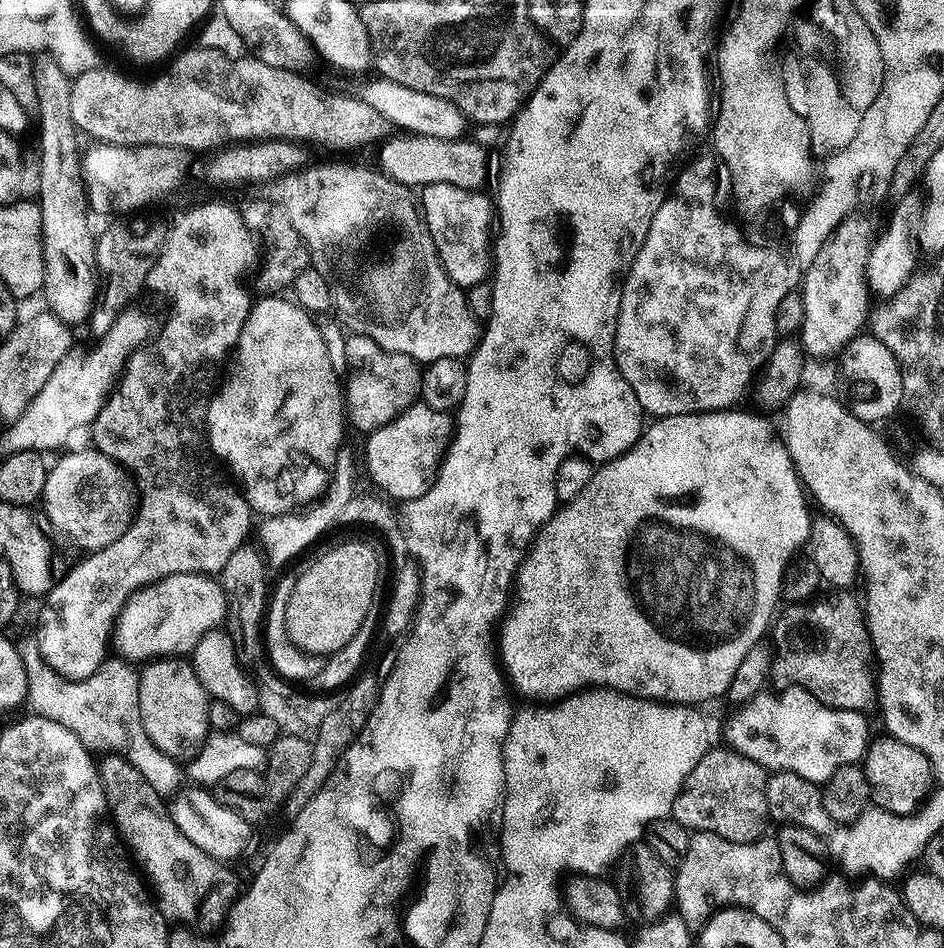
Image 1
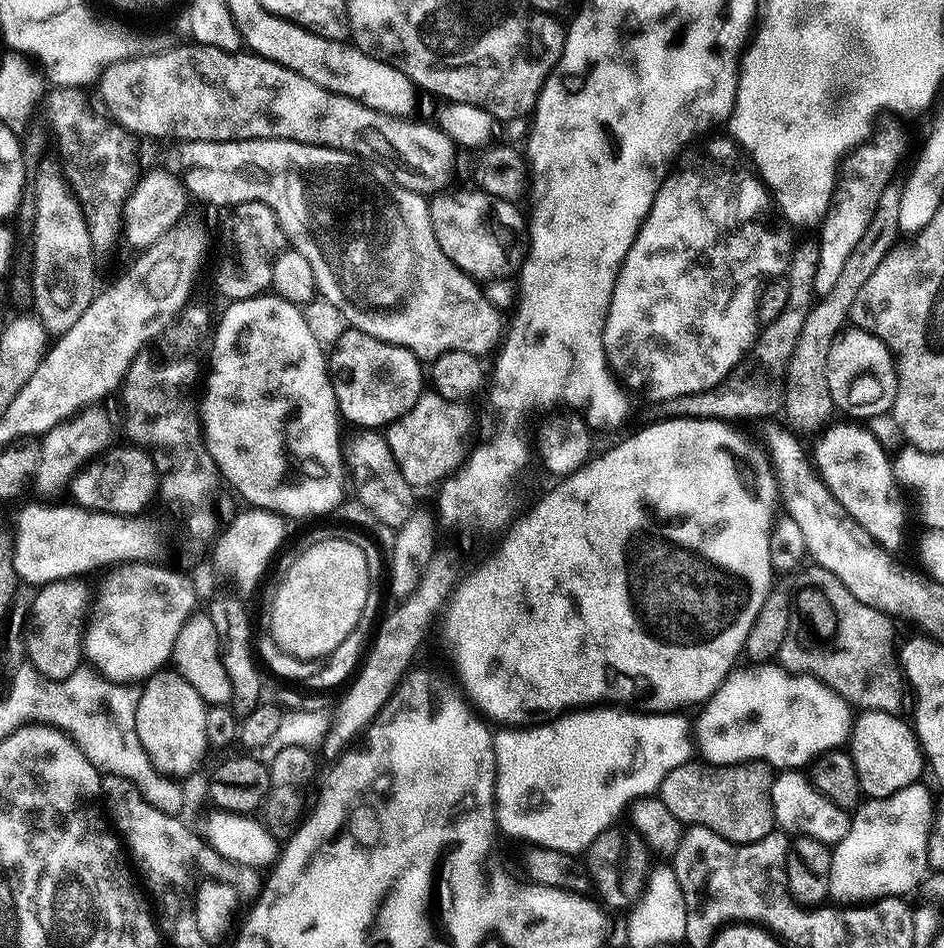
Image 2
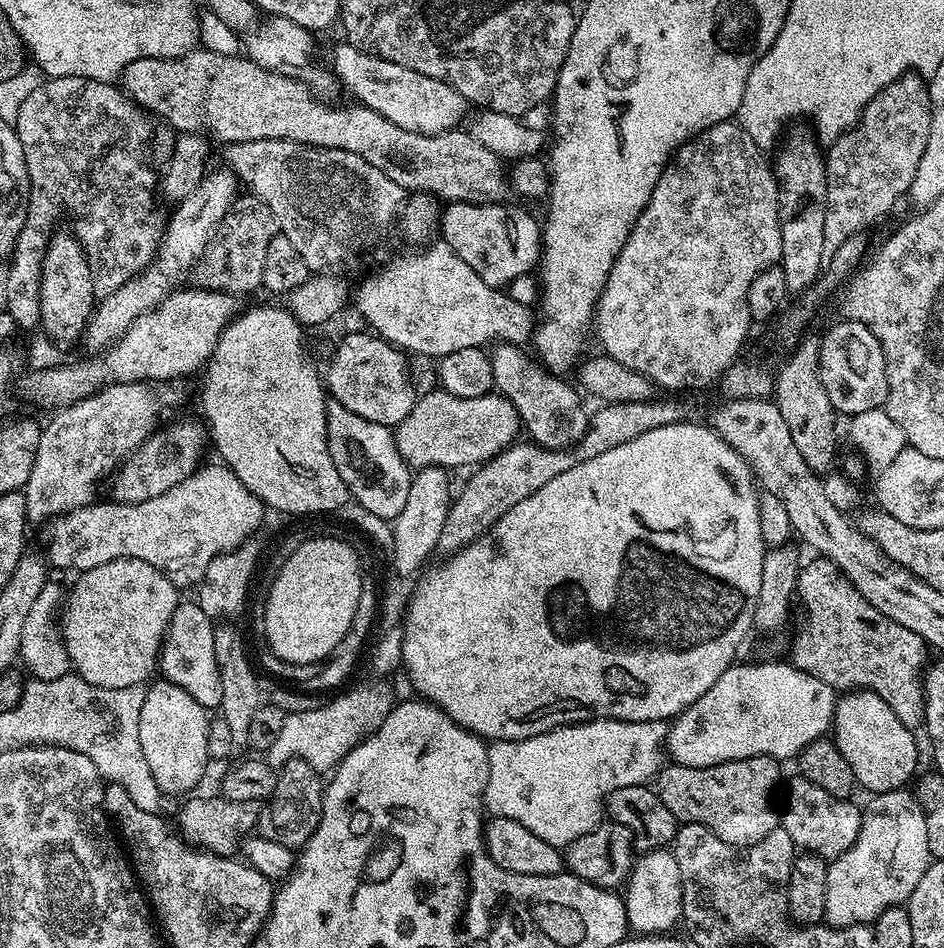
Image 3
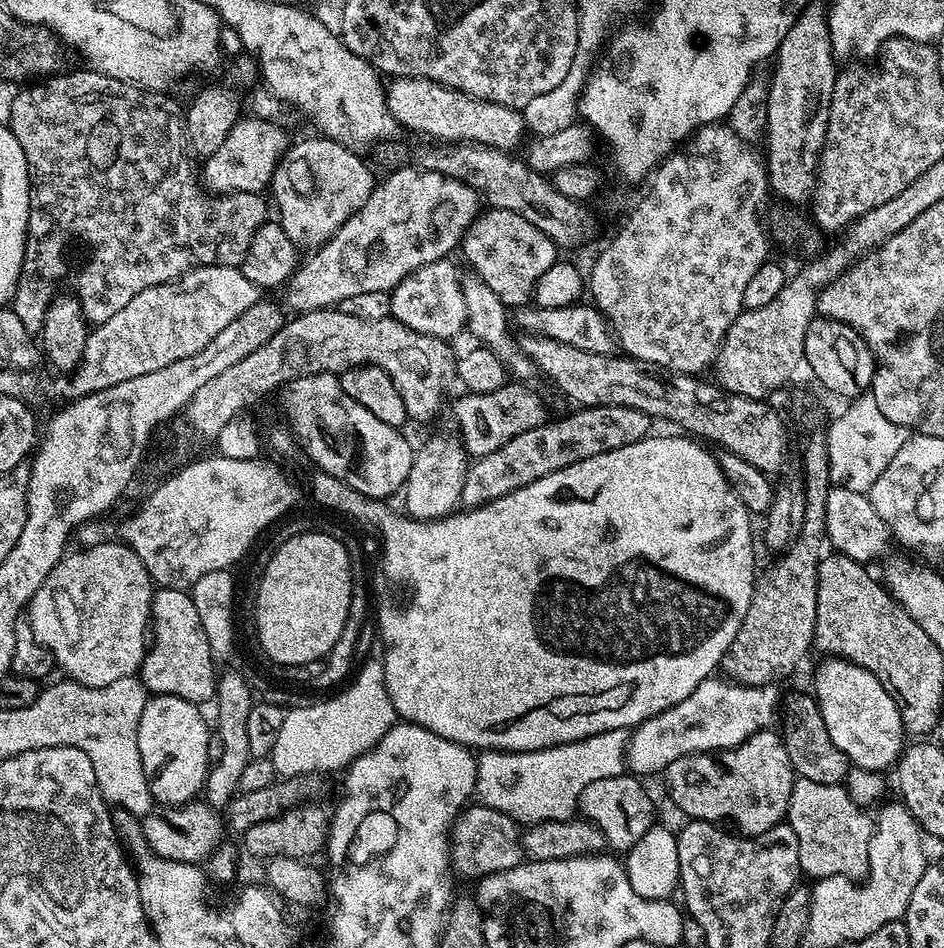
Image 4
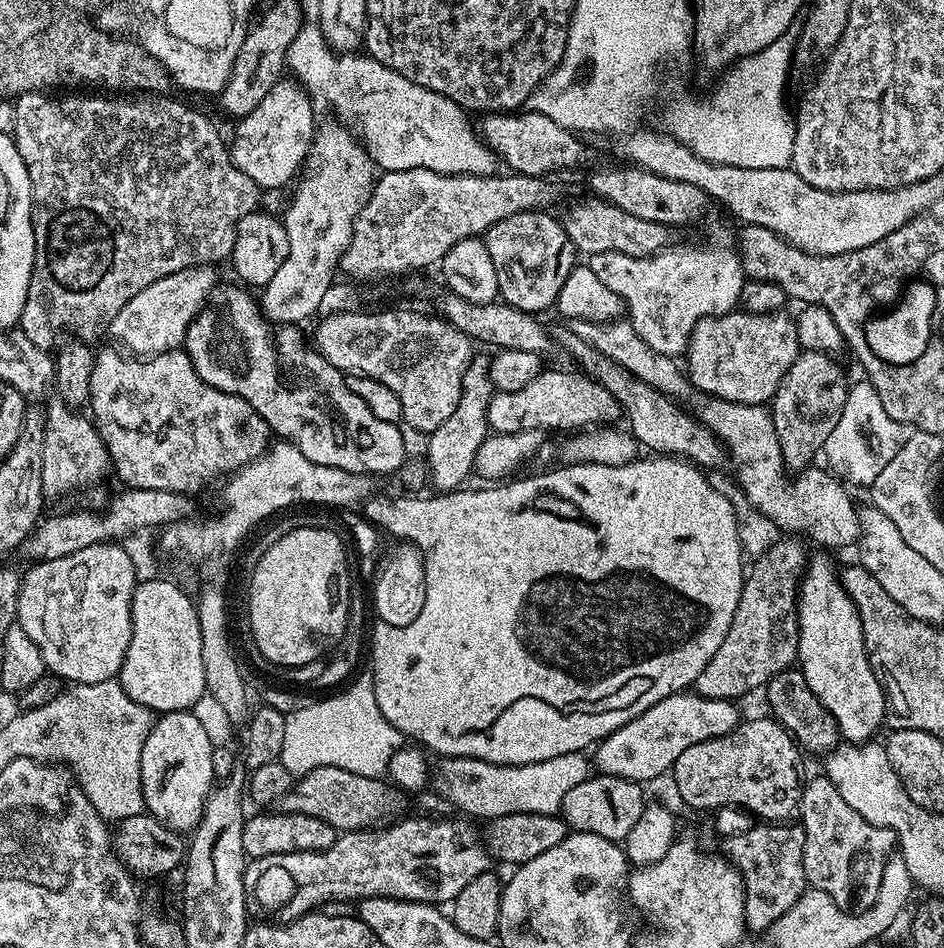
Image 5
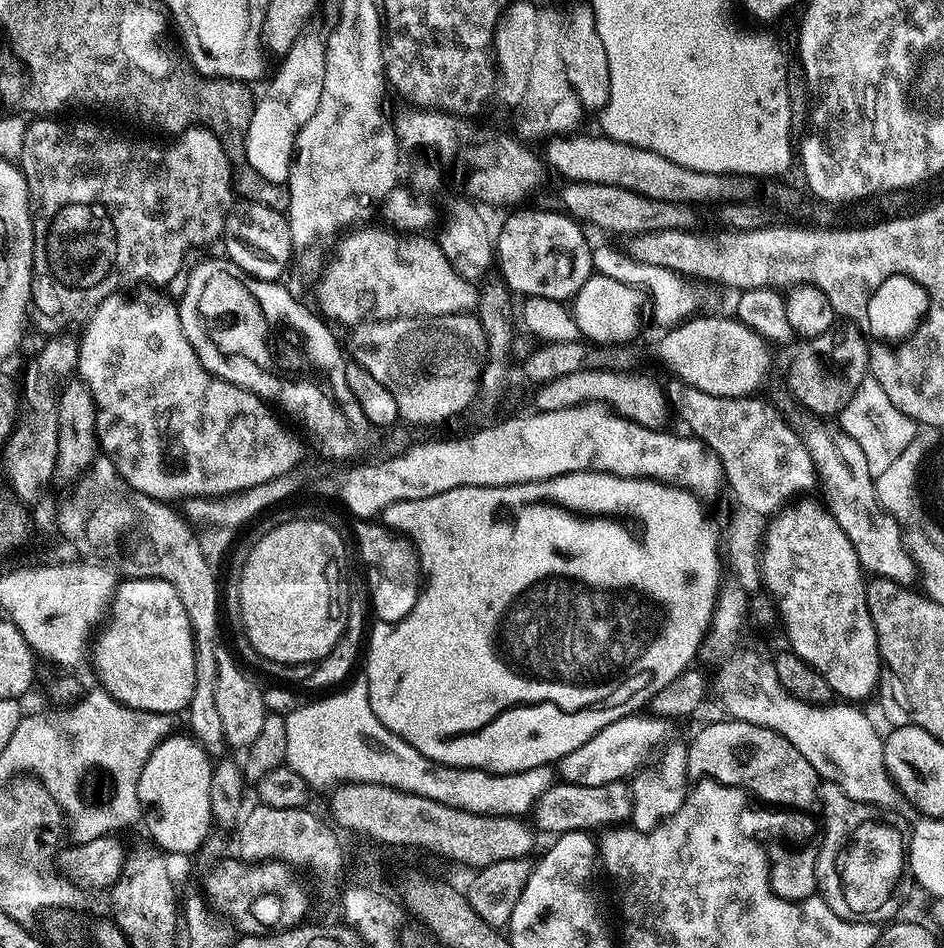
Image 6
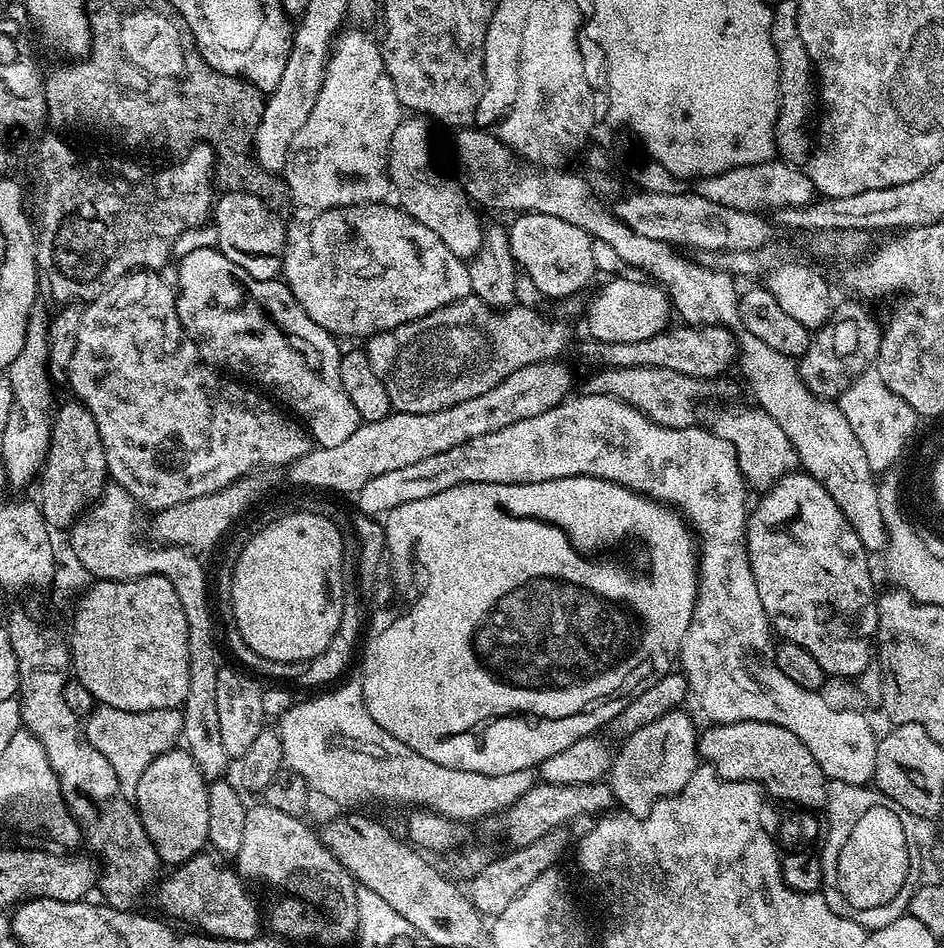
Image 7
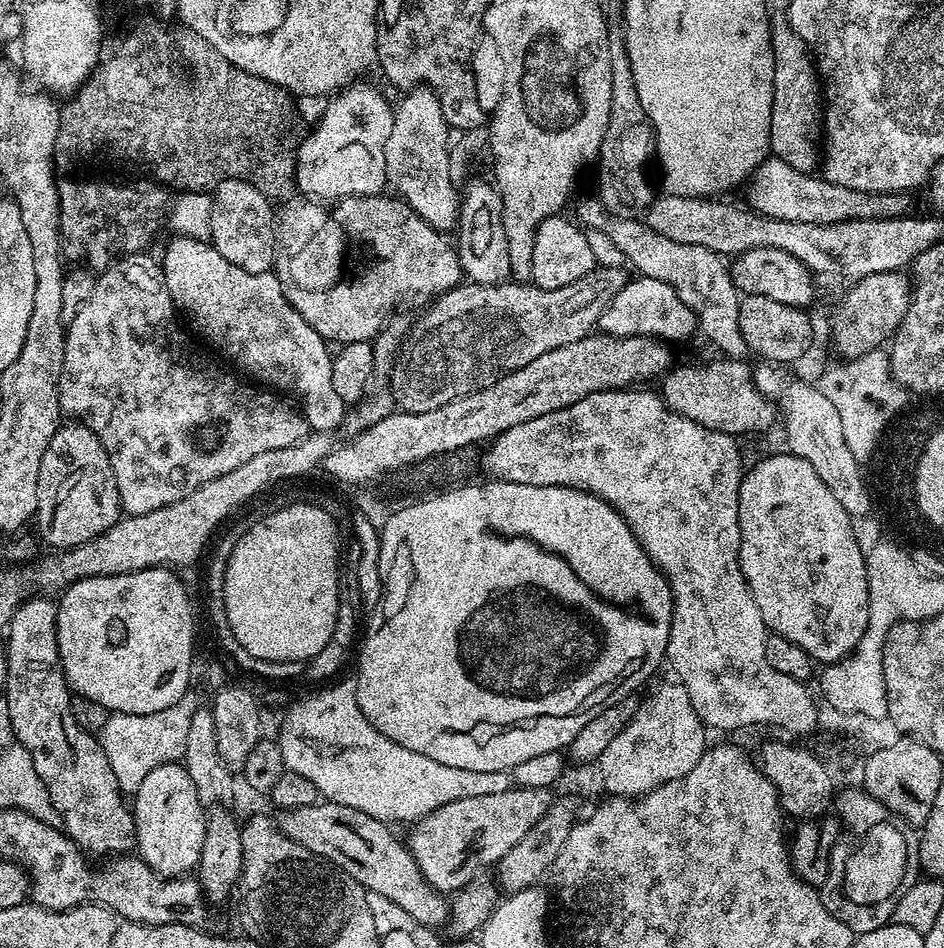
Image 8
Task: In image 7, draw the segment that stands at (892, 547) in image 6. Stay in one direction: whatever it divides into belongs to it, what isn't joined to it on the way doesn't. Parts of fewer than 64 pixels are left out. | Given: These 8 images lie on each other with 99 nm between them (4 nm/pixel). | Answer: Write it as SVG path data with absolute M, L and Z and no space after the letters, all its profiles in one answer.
M743 330L737 331L735 338L738 345L738 369L740 368L749 390L752 391L753 398L756 399L753 401L763 412L770 414L770 418L774 418L774 422L778 422L778 426L782 426L786 438L790 438L790 446L794 446L799 467L809 476L813 476L831 494L838 510L842 510L846 522L850 522L854 534L858 534L858 538L862 538L862 546L868 549L869 553L879 553L887 544L888 535L886 526L882 522L882 506L876 489L877 481L867 462L866 453L862 450L858 438L854 436L839 403L813 394L804 384L804 379L800 377L800 369L793 357L778 354L778 350L770 350L770 346L766 346L766 342L761 342L760 339L754 338L754 334Z

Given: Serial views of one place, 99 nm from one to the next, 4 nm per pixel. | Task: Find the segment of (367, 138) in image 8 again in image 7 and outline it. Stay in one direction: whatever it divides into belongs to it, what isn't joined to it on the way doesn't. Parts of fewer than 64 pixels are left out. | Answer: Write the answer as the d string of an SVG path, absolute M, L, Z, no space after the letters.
M364 32L344 34L331 49L321 92L310 116L306 118L306 126L294 134L288 162L282 173L291 199L296 204L300 203L304 210L346 209L358 204L379 204L389 199L390 149L394 130L398 130L402 122L398 94L384 69L379 43Z

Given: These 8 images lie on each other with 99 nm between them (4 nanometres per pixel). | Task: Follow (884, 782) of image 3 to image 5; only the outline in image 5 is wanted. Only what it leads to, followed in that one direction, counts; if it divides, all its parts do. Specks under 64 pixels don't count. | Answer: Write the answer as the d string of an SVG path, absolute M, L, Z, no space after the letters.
M828 556L811 557L800 582L798 597L799 671L840 727L840 735L849 744L871 741L886 716L886 697L880 679L874 674L864 641L862 618L844 589L841 573L836 572Z

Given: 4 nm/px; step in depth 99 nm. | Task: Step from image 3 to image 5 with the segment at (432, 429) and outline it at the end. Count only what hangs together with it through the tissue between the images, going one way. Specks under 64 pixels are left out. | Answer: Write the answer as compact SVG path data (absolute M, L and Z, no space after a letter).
M545 370L534 382L522 386L522 390L496 392L488 407L488 426L496 434L519 432L551 433L551 428L588 430L593 426L612 426L621 419L622 409L617 398L598 381L581 371L551 372Z

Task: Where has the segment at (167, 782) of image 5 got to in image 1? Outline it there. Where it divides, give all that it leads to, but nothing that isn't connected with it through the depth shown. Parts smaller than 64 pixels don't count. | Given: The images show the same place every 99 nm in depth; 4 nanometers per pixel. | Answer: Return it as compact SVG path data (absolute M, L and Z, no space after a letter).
M175 655L147 661L140 672L140 717L154 746L173 758L191 758L210 735L208 691L198 682L191 663Z

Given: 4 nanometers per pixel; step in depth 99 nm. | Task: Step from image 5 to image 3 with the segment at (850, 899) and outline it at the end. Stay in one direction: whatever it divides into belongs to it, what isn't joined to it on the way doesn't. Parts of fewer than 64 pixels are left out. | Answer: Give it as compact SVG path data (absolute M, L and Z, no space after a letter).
M796 774L788 784L788 797L782 808L782 827L795 842L797 849L812 852L826 861L833 861L858 838L861 805L852 804L851 799L834 798L826 794L822 786L814 786L805 776Z

